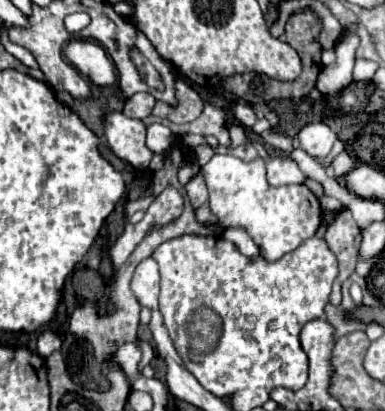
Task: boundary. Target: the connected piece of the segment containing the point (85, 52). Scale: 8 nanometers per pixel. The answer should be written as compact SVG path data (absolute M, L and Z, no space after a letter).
M70 40L64 48L64 58L82 76L88 76L96 86L114 86L114 62L106 50L92 40Z

